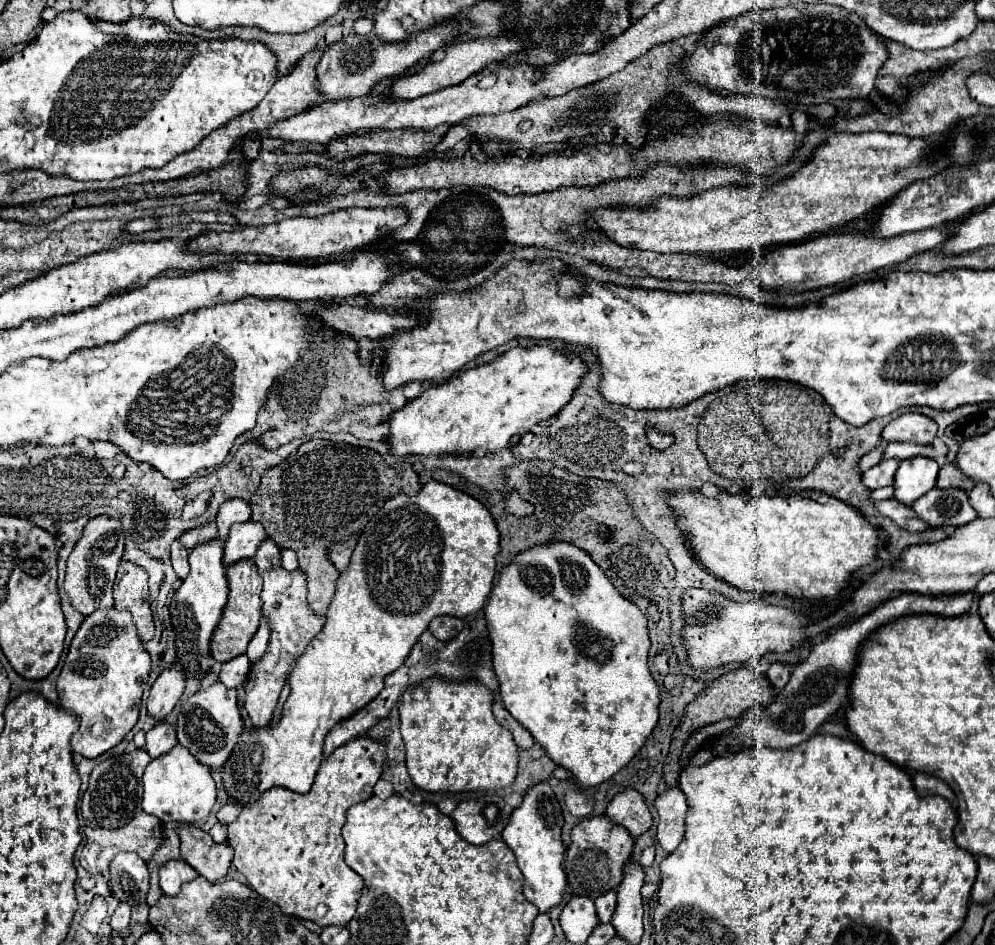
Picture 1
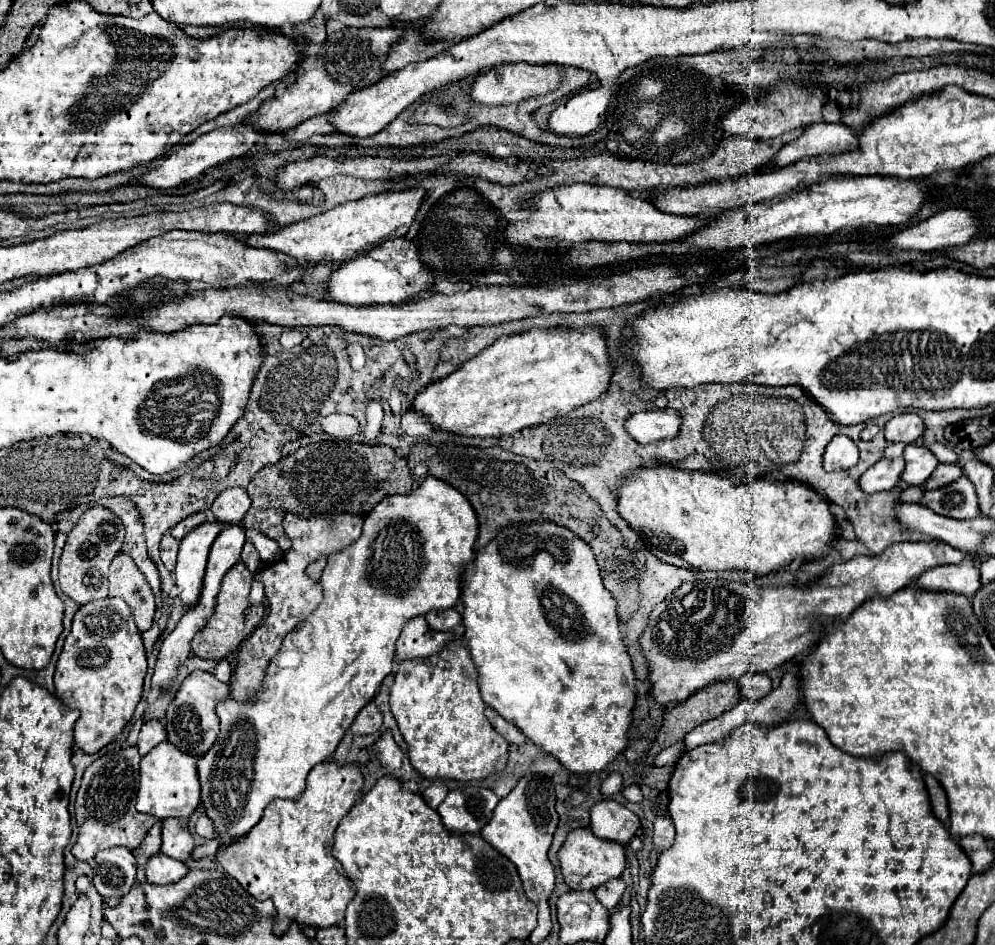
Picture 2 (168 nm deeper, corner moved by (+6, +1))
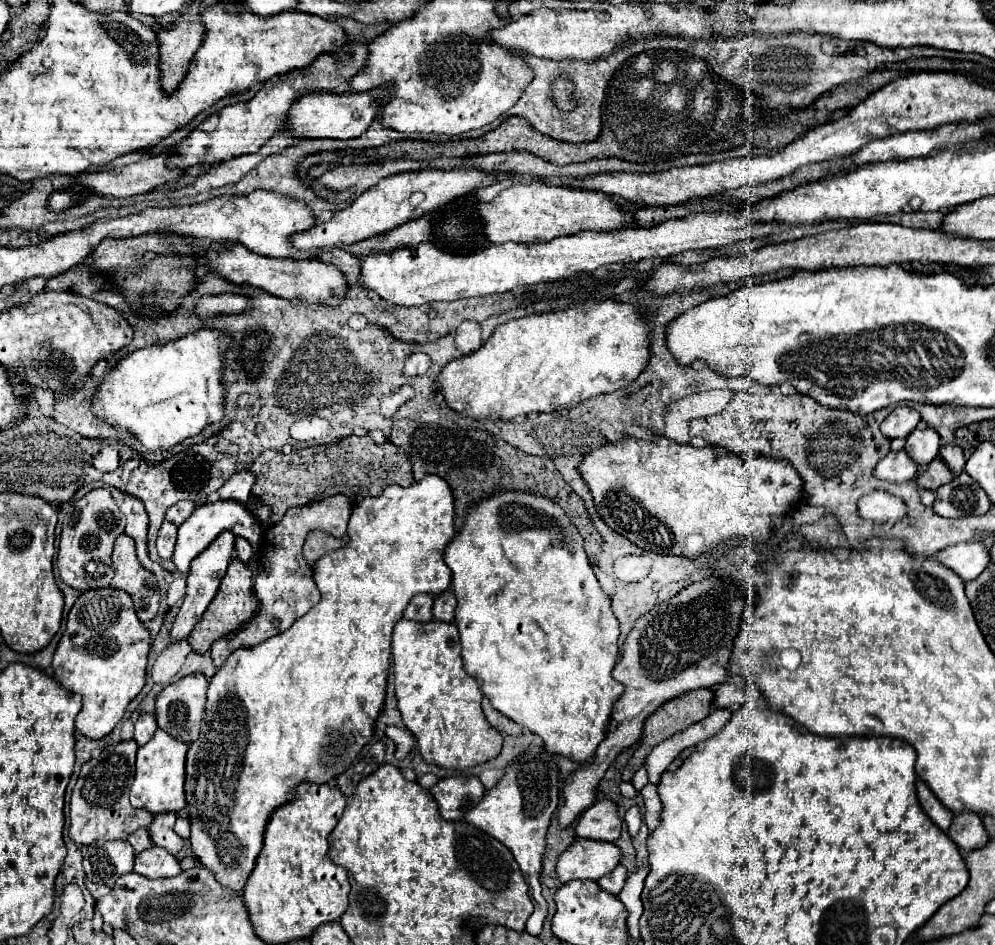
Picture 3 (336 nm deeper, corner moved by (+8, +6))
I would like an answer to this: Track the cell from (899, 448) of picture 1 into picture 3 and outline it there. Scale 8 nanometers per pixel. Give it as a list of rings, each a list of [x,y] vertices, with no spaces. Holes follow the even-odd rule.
[[[948,444],[948,446],[942,446],[940,448],[940,458],[946,462],[946,466],[950,468],[950,472],[954,476],[958,476],[962,470],[964,470],[964,464],[966,464],[966,456],[964,456],[964,450],[956,444]]]

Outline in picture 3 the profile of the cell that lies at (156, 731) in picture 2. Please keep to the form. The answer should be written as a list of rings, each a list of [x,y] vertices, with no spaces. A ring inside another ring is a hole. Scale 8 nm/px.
[[[140,714],[138,720],[136,720],[136,734],[134,734],[136,744],[138,744],[138,746],[146,744],[146,742],[154,736],[156,728],[158,728],[158,726],[156,726],[154,714]]]

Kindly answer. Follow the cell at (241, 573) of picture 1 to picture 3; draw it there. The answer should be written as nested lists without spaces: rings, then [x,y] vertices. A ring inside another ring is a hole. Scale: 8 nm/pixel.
[[[234,558],[228,564],[226,576],[220,582],[218,594],[216,598],[210,602],[210,606],[206,608],[202,620],[194,626],[194,630],[188,636],[190,646],[194,648],[194,652],[204,654],[208,652],[208,648],[212,646],[214,640],[226,636],[226,632],[234,632],[234,628],[240,628],[246,620],[250,620],[250,616],[254,616],[254,612],[258,610],[258,598],[254,596],[254,582],[252,582],[252,570],[240,562],[238,558]]]

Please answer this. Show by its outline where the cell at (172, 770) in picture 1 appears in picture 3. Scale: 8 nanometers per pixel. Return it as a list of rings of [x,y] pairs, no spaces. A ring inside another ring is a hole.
[[[160,728],[150,742],[138,748],[134,782],[130,788],[130,804],[134,808],[144,808],[152,814],[158,814],[158,812],[180,812],[186,806],[186,796],[184,796],[186,750],[188,744],[174,740],[170,734],[162,732]]]

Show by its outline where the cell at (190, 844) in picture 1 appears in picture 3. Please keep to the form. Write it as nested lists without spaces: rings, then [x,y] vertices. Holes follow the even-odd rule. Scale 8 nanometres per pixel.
[[[162,812],[157,814],[152,820],[152,824],[148,826],[148,832],[152,832],[152,842],[160,848],[166,848],[170,854],[178,854],[182,850],[182,838],[172,830],[175,825],[175,812]]]

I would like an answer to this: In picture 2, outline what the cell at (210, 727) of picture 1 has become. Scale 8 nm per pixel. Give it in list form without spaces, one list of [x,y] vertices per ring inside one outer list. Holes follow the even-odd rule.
[[[192,671],[180,685],[174,701],[170,703],[166,711],[166,731],[168,741],[174,743],[180,751],[200,757],[212,749],[212,745],[218,739],[220,733],[220,719],[216,715],[216,705],[220,701],[226,701],[230,695],[230,687],[222,681],[218,681],[212,673],[206,671]]]

